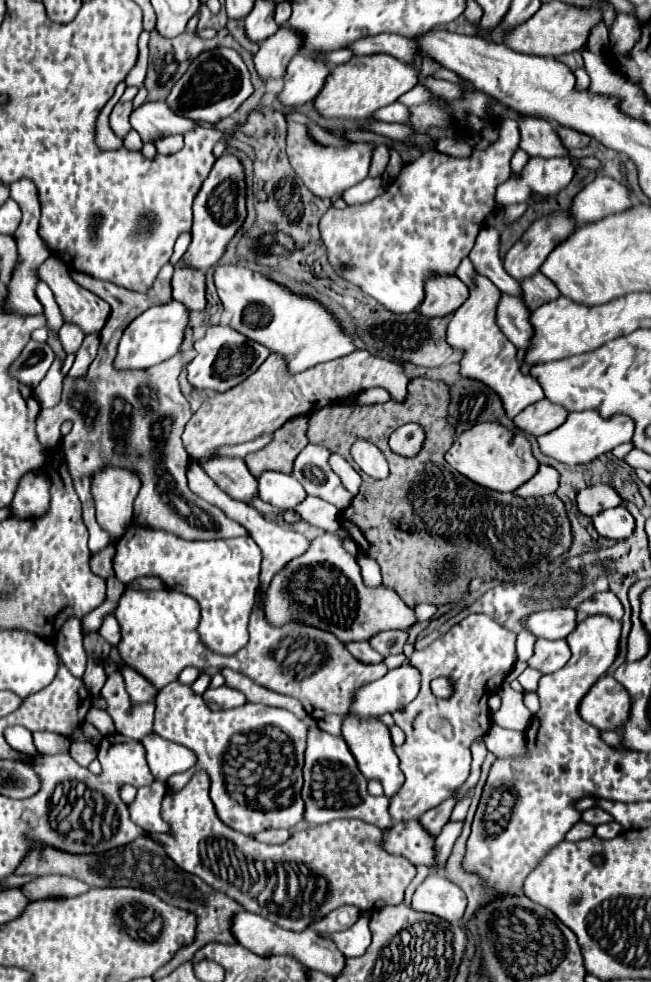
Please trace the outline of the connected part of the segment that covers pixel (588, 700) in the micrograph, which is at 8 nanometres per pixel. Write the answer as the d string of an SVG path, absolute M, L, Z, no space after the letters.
M604 675L582 699L580 715L600 731L620 729L630 715L630 695L612 675Z

